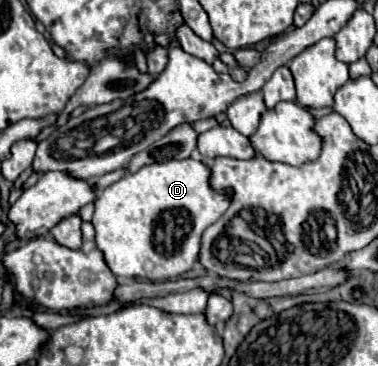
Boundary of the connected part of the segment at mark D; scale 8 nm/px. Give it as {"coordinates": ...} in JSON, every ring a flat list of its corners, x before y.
{"coordinates":[[186,158,176,162,156,162,144,166,134,174,126,174,112,186,106,186,94,202,94,230,96,248,104,254,104,262,110,272,118,278,148,278,152,282,162,282,178,278,192,268,200,252,200,234,216,222,228,208,230,194,216,194,208,186,208,166,200,160]]}

